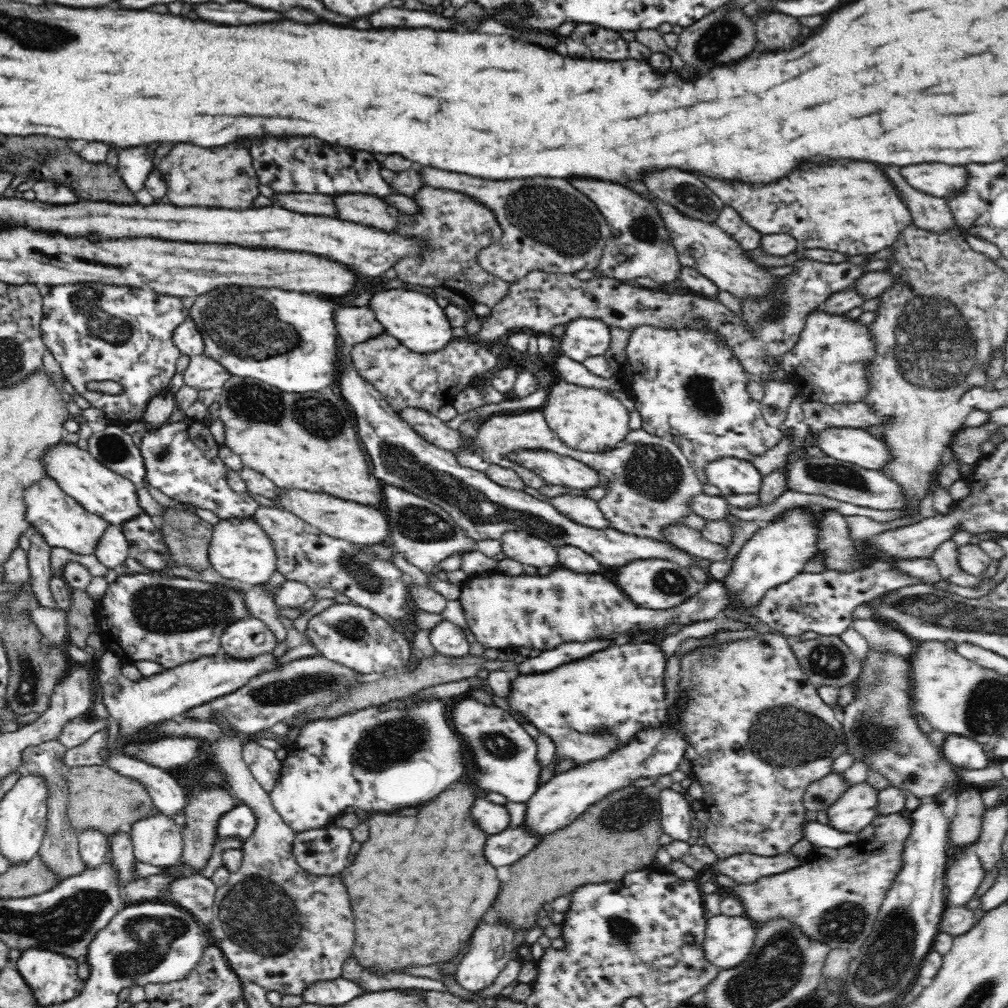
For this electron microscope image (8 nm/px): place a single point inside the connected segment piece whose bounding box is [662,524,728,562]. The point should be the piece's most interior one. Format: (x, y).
(681, 536)

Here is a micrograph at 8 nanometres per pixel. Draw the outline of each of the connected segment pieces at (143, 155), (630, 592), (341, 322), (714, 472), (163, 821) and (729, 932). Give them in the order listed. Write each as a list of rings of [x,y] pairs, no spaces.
[[[152,142],[148,146],[134,146],[134,148],[109,146],[109,149],[118,156],[117,173],[136,194],[144,188],[143,183],[146,182],[152,166],[155,166],[152,156],[160,144],[162,142]]]
[[[661,559],[638,560],[618,568],[617,585],[642,608],[664,610],[692,599],[707,585],[692,578],[690,570],[671,561]]]
[[[352,304],[341,309],[336,314],[336,329],[342,336],[340,340],[349,348],[386,333],[369,305],[358,307]]]
[[[720,457],[700,471],[706,482],[717,486],[724,497],[731,494],[759,494],[762,474],[752,461],[736,457]]]
[[[164,814],[136,821],[130,829],[135,860],[160,868],[179,864],[184,850],[182,830]]]
[[[746,914],[711,915],[707,920],[706,940],[702,948],[709,964],[721,969],[732,968],[748,956],[756,935],[756,922]]]

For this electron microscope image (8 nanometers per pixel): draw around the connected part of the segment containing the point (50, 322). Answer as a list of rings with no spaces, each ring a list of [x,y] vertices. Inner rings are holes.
[[[72,284],[51,287],[43,298],[43,318],[40,322],[43,341],[60,364],[64,378],[72,384],[90,406],[102,410],[107,421],[116,424],[142,422],[150,400],[169,391],[170,380],[176,374],[176,362],[181,352],[174,344],[176,327],[190,317],[180,299],[173,296],[154,296],[154,292],[139,288],[102,286],[102,284]],[[114,380],[122,386],[122,392],[110,395],[90,390],[90,382]]]

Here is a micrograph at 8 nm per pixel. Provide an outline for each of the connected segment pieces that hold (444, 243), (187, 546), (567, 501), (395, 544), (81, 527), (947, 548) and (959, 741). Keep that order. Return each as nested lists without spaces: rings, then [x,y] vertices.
[[[426,186],[413,197],[420,205],[419,212],[401,215],[395,230],[428,239],[430,250],[424,256],[410,256],[396,264],[399,280],[427,287],[444,287],[464,296],[472,304],[486,304],[491,309],[511,285],[486,271],[478,261],[479,252],[498,243],[503,235],[496,213],[474,197],[447,188]]]
[[[166,507],[165,510],[157,523],[170,548],[172,564],[190,564],[190,567],[198,570],[210,567],[207,551],[213,534],[212,524],[208,524],[208,520],[201,520],[200,516],[194,514],[191,509],[178,510]]]
[[[562,496],[551,497],[549,500],[552,506],[556,507],[561,514],[568,516],[569,520],[582,524],[584,527],[605,530],[612,528],[608,517],[602,513],[599,504],[582,496]]]
[[[383,484],[383,499],[386,500],[386,508],[390,512],[390,536],[380,544],[354,545],[354,549],[368,559],[374,561],[390,562],[394,556],[400,556],[414,566],[431,576],[432,588],[442,595],[447,601],[457,601],[460,595],[460,586],[447,581],[440,581],[436,575],[432,575],[431,568],[444,561],[446,558],[473,552],[478,546],[472,536],[469,536],[452,516],[440,505],[434,504],[421,496],[406,492],[396,486]]]
[[[47,476],[30,487],[27,490],[26,501],[25,520],[37,527],[50,548],[64,548],[78,555],[94,554],[104,530],[109,526],[104,518],[84,510],[52,477]]]
[[[945,541],[933,553],[932,558],[940,570],[940,576],[946,578],[951,584],[964,586],[964,588],[978,586],[981,578],[970,575],[960,568],[958,548],[954,542]]]
[[[946,736],[946,744],[941,747],[941,754],[959,769],[982,770],[993,761],[986,756],[982,743],[974,742],[962,736]]]

